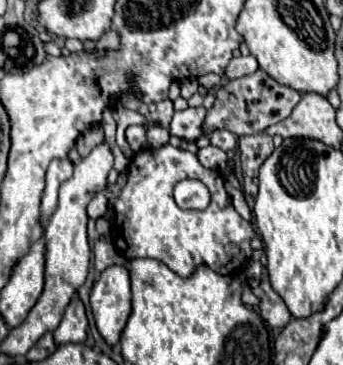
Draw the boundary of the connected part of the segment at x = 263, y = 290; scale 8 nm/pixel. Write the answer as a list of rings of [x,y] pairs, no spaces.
[[[262,249],[260,263],[261,281],[259,281],[259,287],[257,287],[257,295],[259,295],[259,299],[261,299],[261,305],[259,305],[261,317],[263,317],[263,321],[265,321],[271,329],[275,329],[275,327],[283,329],[283,327],[291,321],[291,313],[289,313],[287,305],[283,303],[283,299],[281,299],[281,297],[271,289],[271,285],[269,285],[266,267],[267,258],[264,249]]]

